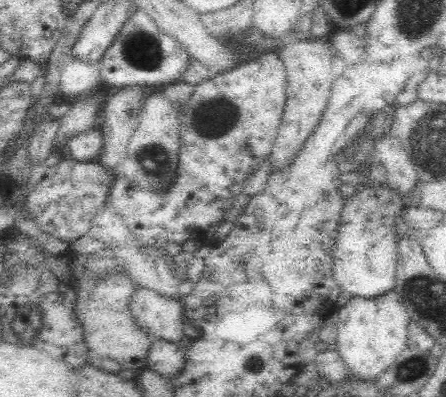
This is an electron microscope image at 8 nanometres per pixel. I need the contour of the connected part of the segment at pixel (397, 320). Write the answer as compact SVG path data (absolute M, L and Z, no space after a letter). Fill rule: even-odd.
M395 290L374 298L352 296L337 312L336 341L332 347L343 358L349 377L353 379L374 381L412 343L408 335L411 319L405 309L403 297Z

